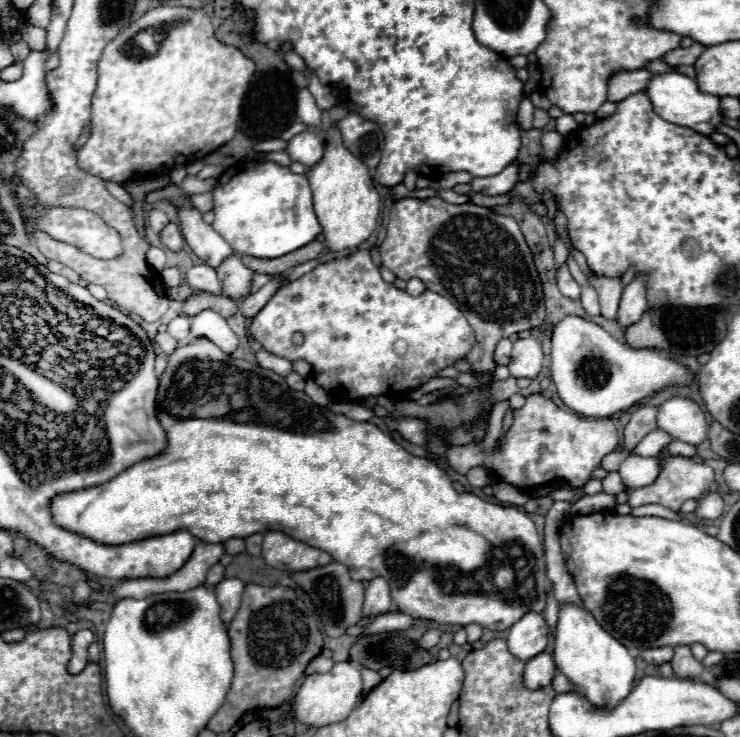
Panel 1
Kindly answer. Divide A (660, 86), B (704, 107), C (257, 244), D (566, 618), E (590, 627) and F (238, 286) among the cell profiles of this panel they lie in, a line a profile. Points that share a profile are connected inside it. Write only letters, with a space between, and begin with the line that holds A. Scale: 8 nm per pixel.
A B
C
D E
F

